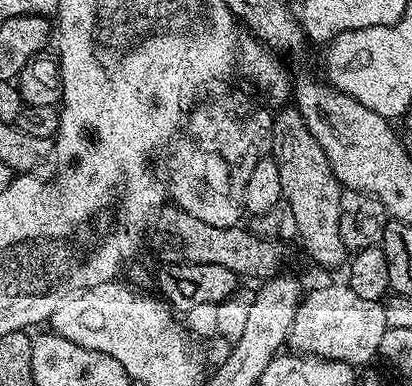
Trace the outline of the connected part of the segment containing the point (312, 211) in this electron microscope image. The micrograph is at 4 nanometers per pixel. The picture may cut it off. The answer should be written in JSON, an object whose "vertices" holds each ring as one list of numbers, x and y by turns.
{"vertices":[[285,107,275,117,275,156,279,167,279,183,281,196,295,214,297,224,296,240,301,241,305,253,317,265,325,269,337,269,346,264,347,250,343,243,343,235,339,235,339,199,343,186,337,180,335,171,331,171,331,163,327,163,327,155,323,147,319,147,319,139,311,135,301,112,295,107]]}

